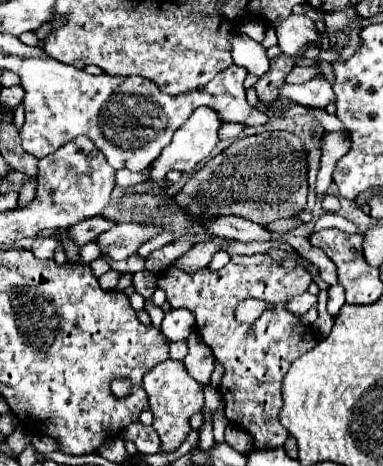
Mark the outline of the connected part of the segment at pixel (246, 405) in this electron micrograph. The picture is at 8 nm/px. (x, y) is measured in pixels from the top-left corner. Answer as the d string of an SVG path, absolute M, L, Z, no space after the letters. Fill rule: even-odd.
M264 254L232 256L220 270L202 268L186 272L172 266L158 274L158 288L166 292L170 306L188 308L196 316L198 334L224 366L218 390L226 402L226 418L254 438L254 448L280 448L290 436L278 424L278 412L282 408L282 380L290 370L290 364L314 348L318 340L314 332L308 332L308 328L302 326L300 318L284 308L284 304L290 296L304 294L310 282L312 276L294 260L276 262L268 260ZM250 296L270 302L272 308L264 312L256 324L242 324L234 318L234 310Z

